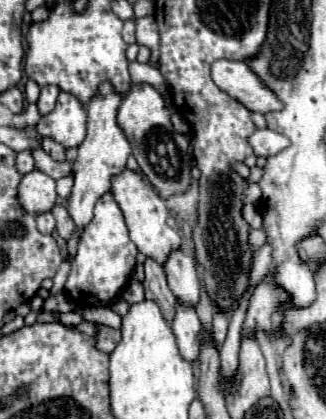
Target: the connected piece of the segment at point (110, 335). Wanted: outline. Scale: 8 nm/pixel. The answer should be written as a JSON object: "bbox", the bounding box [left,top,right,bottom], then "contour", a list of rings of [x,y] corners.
{"bbox":[97,325,121,353],"contour":[[[97,325],[99,327],[99,333],[97,333],[97,347],[105,353],[111,353],[115,349],[115,345],[119,343],[121,339],[121,332],[118,330],[111,329],[105,325]]]}

